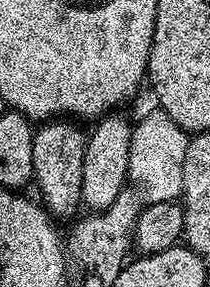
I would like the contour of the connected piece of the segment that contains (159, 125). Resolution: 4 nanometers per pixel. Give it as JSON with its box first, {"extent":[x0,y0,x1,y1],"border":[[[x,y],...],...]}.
{"extent":[127,107,188,204],"border":[[[152,107],[139,122],[134,122],[129,143],[127,180],[146,204],[178,202],[182,198],[188,140],[187,132],[177,127],[164,109]]]}

